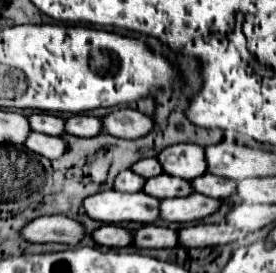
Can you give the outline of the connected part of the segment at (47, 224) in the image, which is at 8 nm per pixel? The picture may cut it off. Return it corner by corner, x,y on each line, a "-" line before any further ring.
49,215
31,221
23,229
23,237
33,243
65,243
75,247
83,241
85,227
65,215

